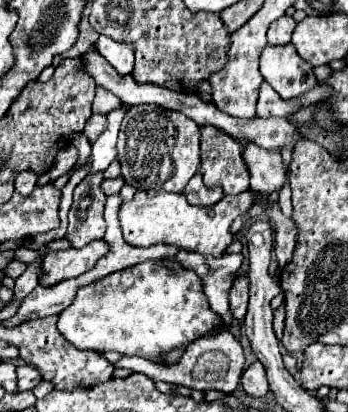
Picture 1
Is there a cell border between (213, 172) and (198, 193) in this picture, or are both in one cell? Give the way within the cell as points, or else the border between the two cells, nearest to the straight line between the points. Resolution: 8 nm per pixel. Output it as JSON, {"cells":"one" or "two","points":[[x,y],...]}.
{"cells":"two","points":[[199,171],[202,173],[203,181],[206,186],[219,185],[220,188],[223,189],[223,193],[225,195]]}

